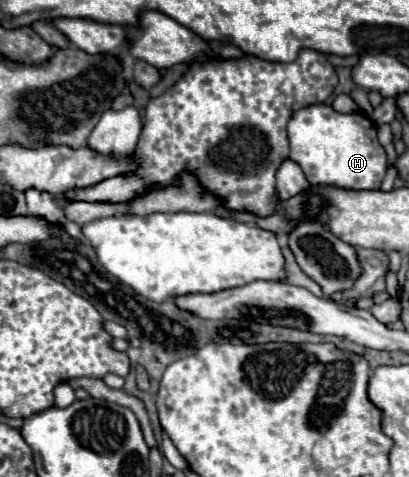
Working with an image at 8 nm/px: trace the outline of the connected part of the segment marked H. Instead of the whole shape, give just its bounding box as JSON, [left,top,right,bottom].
[289,105,387,189]

